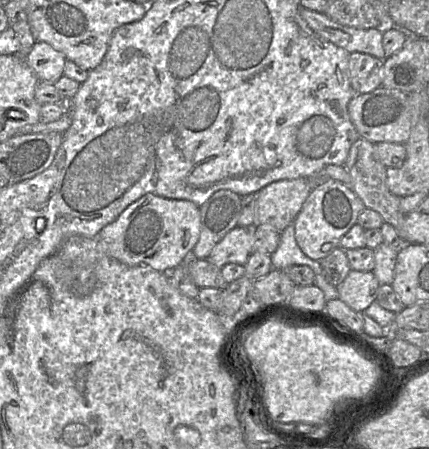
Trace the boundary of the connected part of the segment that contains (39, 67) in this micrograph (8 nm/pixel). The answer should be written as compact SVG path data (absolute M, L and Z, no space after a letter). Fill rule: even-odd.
M36 41L26 56L28 66L39 81L55 83L64 75L67 58L46 42Z

